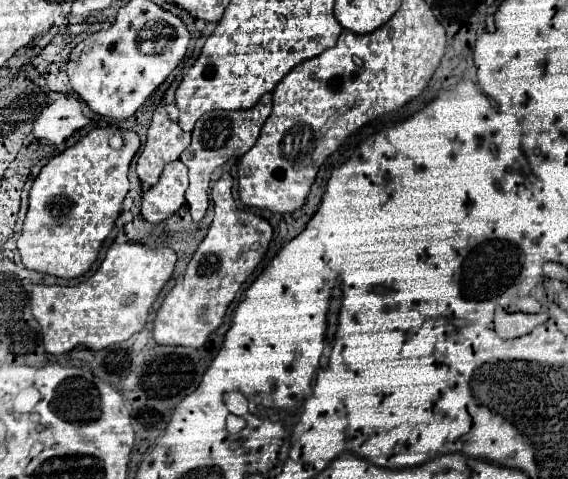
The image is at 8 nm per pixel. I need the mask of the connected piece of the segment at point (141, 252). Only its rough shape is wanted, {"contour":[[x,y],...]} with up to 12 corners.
{"contour":[[113,243],[73,287],[35,285],[45,351],[99,351],[141,331],[171,247]]}

